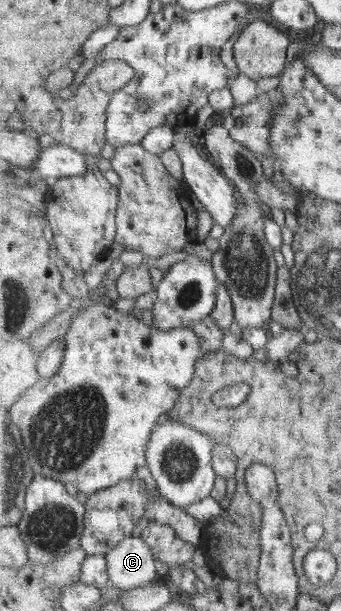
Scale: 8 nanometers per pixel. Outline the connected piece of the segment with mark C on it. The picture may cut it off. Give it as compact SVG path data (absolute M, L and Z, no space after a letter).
M142 536L122 540L105 557L109 565L109 580L120 590L140 590L159 579L155 556Z

